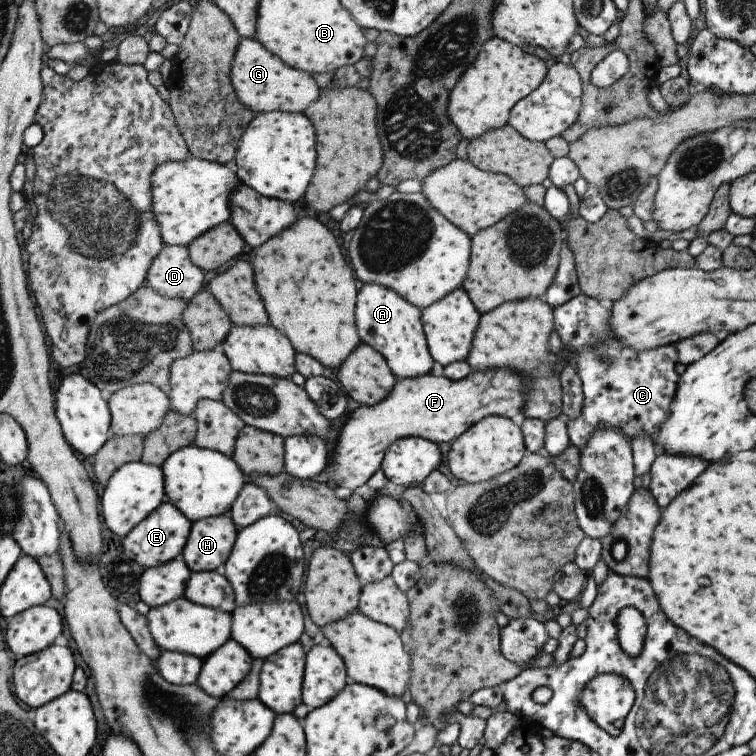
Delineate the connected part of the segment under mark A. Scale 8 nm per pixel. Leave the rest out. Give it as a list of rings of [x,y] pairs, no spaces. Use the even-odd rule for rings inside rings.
[[[377,283],[364,284],[356,294],[354,321],[360,342],[376,350],[397,379],[422,377],[429,373],[434,360],[428,353],[420,321],[420,309],[409,304],[393,290]]]

